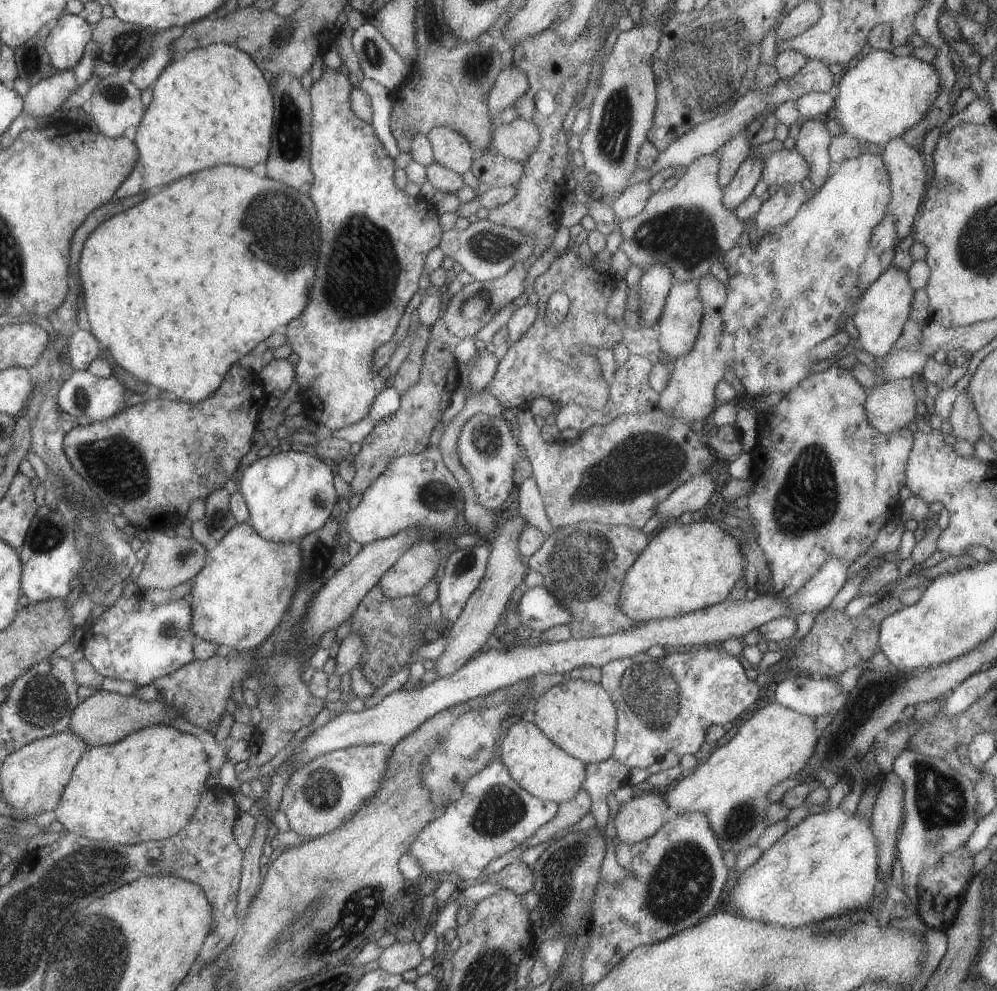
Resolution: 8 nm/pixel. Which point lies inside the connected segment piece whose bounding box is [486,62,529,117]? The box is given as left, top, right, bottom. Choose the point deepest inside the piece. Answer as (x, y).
(511, 83)

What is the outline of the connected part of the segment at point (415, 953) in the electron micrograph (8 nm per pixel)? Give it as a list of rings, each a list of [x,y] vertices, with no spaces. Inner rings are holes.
[[[418,942],[396,943],[384,948],[377,961],[378,968],[388,973],[403,974],[406,970],[415,969],[423,960]]]

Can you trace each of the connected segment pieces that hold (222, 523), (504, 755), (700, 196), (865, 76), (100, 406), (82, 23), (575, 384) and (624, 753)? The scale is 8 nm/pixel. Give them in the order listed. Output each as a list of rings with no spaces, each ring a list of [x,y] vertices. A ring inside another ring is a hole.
[[[224,487],[211,491],[204,498],[205,512],[201,519],[216,542],[238,523],[231,514],[229,499],[230,494]]]
[[[519,720],[506,728],[499,742],[499,760],[523,790],[557,804],[571,800],[586,777],[584,764],[553,744],[533,721]]]
[[[703,155],[693,159],[685,168],[683,175],[676,180],[672,189],[655,191],[648,199],[643,210],[634,217],[620,220],[619,236],[622,236],[618,248],[627,255],[631,264],[635,264],[642,272],[653,263],[667,265],[672,272],[673,282],[696,281],[709,274],[709,266],[715,260],[723,262],[725,252],[737,244],[737,238],[743,229],[749,231],[751,223],[740,221],[731,209],[722,201],[722,188],[718,185],[717,155]]]
[[[871,49],[869,54],[858,57],[844,70],[834,98],[834,117],[845,135],[858,140],[859,145],[870,142],[883,146],[892,138],[901,137],[927,114],[929,107],[938,95],[939,73],[929,62],[921,61],[913,55],[900,57],[890,51]]]
[[[73,371],[73,374],[60,384],[59,390],[56,392],[56,405],[63,412],[67,412],[72,417],[87,416],[95,422],[105,420],[106,418],[115,416],[119,410],[125,410],[125,390],[124,386],[113,375],[107,378],[97,378],[87,371]]]
[[[63,14],[42,40],[50,63],[57,69],[72,69],[79,62],[92,32],[89,23],[78,15]]]
[[[574,246],[558,253],[549,268],[535,276],[533,288],[538,298],[535,320],[498,359],[494,377],[487,386],[503,409],[513,407],[527,411],[531,402],[539,397],[548,398],[560,407],[575,403],[595,411],[607,404],[610,388],[601,377],[597,357],[582,354],[580,348],[587,345],[613,349],[622,340],[622,328],[605,315],[607,301],[615,296],[612,292],[615,281],[609,270],[597,272],[591,262],[582,264]],[[557,291],[565,293],[570,307],[561,324],[551,328],[544,321],[544,312],[548,298]]]
[[[715,648],[690,653],[672,650],[660,658],[637,653],[605,663],[600,668],[602,677],[599,684],[609,693],[616,710],[616,729],[611,757],[619,761],[620,765],[645,769],[649,764],[661,760],[668,750],[680,758],[683,755],[694,755],[704,742],[704,732],[708,726],[731,722],[757,700],[759,689],[753,681],[745,677],[745,667],[741,659],[729,656],[723,649]]]

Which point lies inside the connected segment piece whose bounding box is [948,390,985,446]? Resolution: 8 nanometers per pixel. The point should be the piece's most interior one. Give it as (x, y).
(964, 420)

